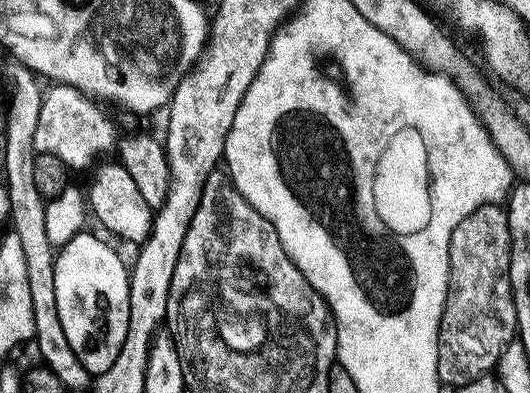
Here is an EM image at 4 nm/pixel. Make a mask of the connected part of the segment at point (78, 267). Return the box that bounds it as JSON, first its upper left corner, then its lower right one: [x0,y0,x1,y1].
[53,233,130,377]

